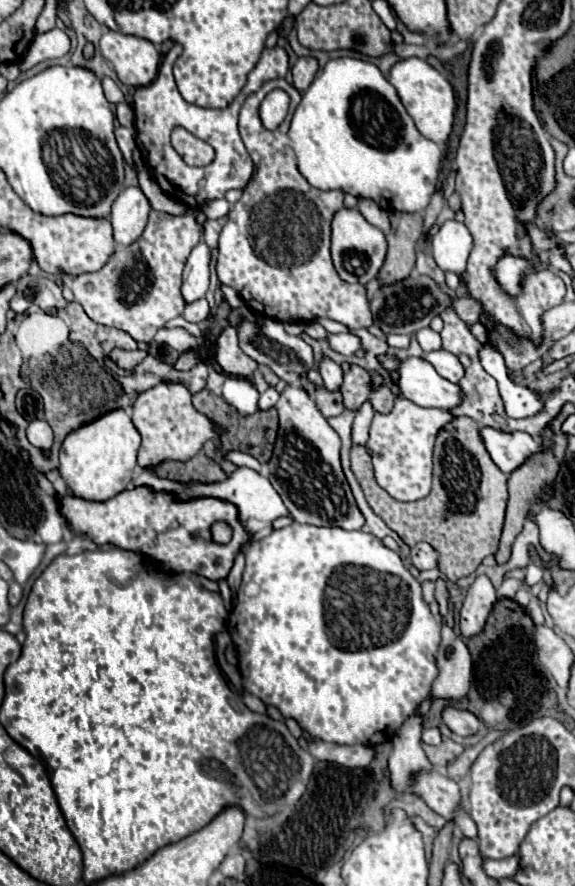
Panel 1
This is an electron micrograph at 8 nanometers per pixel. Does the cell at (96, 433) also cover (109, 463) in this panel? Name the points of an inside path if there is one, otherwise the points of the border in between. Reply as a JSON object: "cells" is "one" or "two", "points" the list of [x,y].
{"cells":"one","points":[[100,450]]}

